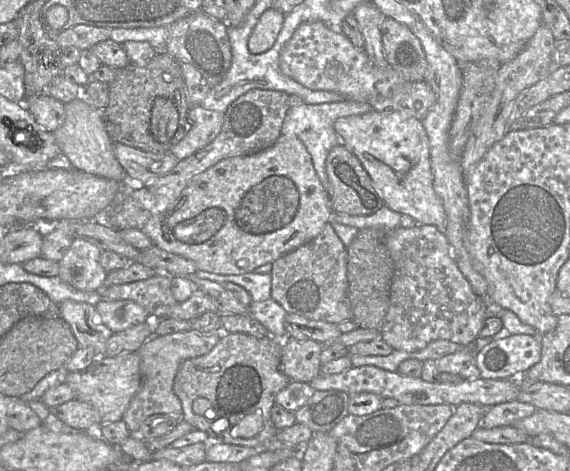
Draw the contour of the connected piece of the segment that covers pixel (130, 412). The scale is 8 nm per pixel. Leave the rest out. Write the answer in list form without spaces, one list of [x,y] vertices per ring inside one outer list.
[[[194,329],[180,331],[168,335],[152,336],[139,349],[141,370],[141,386],[128,409],[123,421],[127,424],[131,435],[138,435],[143,422],[155,414],[169,415],[176,420],[182,420],[182,404],[174,393],[174,379],[181,362],[209,353],[218,343],[223,333],[200,333]]]

